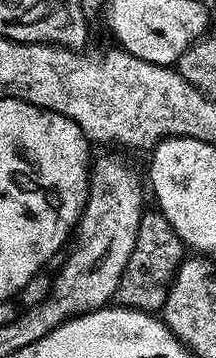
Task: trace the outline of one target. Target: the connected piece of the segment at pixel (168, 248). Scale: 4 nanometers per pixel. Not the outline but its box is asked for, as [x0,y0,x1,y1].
[114,212,184,311]

